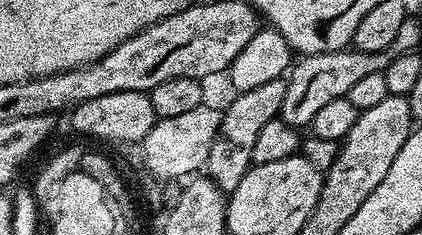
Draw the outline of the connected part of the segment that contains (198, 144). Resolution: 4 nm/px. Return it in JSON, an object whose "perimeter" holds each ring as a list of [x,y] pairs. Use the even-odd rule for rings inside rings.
{"perimeter":[[[201,105],[198,109],[190,109],[179,117],[157,118],[150,133],[142,140],[144,163],[150,174],[157,175],[161,181],[180,181],[185,177],[195,176],[199,172],[196,170],[199,167],[201,170],[207,164],[210,145],[214,145],[222,114],[219,106],[208,106]]]}

